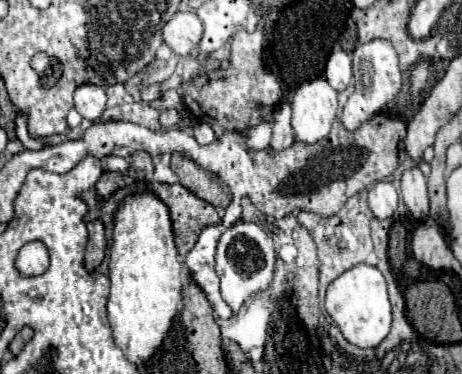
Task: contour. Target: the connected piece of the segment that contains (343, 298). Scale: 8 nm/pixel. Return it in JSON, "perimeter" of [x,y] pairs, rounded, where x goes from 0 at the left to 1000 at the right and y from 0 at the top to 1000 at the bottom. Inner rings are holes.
{"perimeter":[[[773,706],[742,727],[708,765],[703,824],[738,893],[777,930],[812,930],[829,914],[846,877],[846,813],[838,791],[838,759],[829,733],[799,706]]]}

